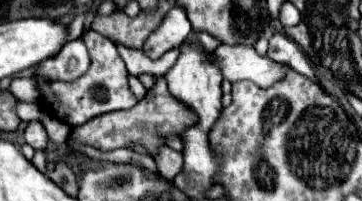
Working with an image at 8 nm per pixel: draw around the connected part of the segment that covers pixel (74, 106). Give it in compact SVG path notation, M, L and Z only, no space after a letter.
M94 30L86 32L84 42L92 60L86 76L74 82L46 82L38 78L38 86L44 96L42 104L46 106L46 110L72 128L88 122L94 116L114 112L114 110L126 110L136 104L136 98L128 90L128 70L126 70L126 64L122 62L122 56L118 54L116 44Z

